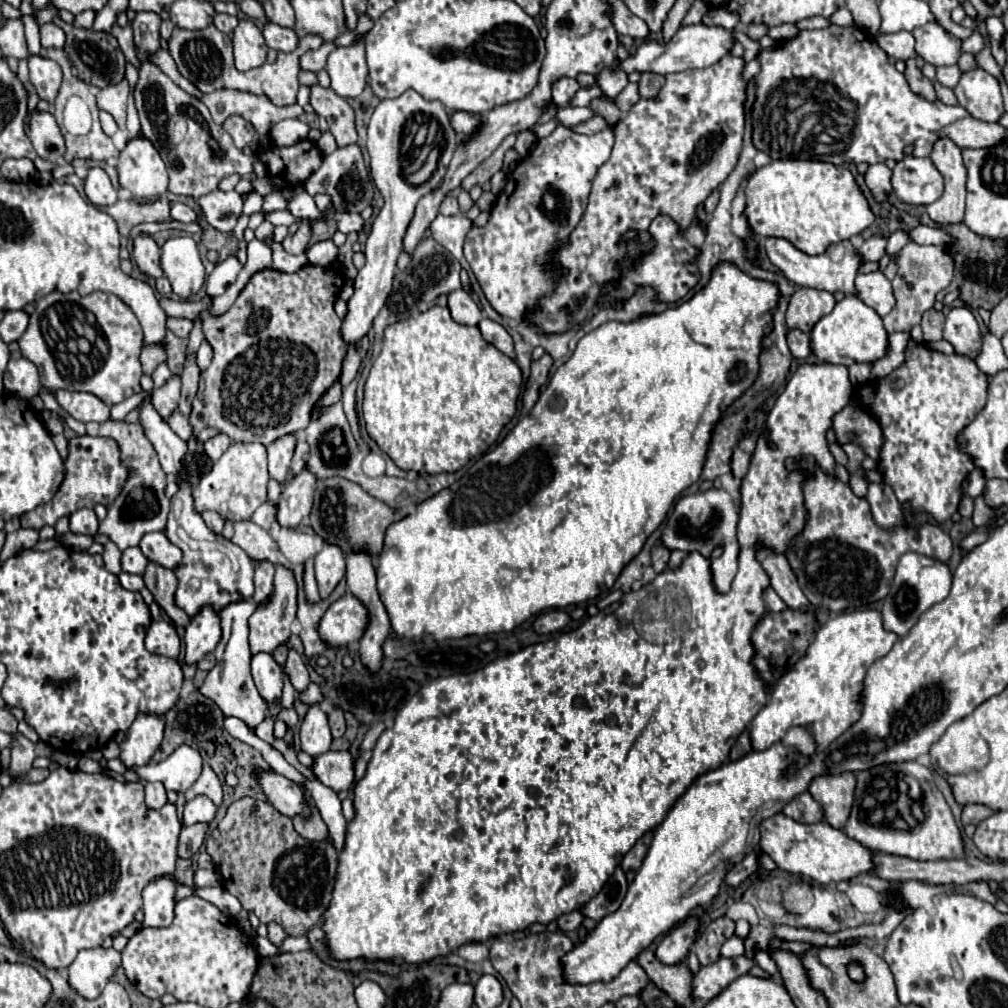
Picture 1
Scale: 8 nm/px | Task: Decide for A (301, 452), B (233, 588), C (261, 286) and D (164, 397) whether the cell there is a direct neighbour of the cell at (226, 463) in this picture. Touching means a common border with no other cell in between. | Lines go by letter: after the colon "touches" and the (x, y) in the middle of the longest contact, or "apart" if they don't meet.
A: apart
B: touches (192, 502)
C: touches (249, 443)
D: apart

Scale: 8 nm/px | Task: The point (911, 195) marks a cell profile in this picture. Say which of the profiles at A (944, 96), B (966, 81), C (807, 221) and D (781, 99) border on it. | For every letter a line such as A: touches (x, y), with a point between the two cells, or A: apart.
A: apart
B: apart
C: apart
D: touches (917, 157)

